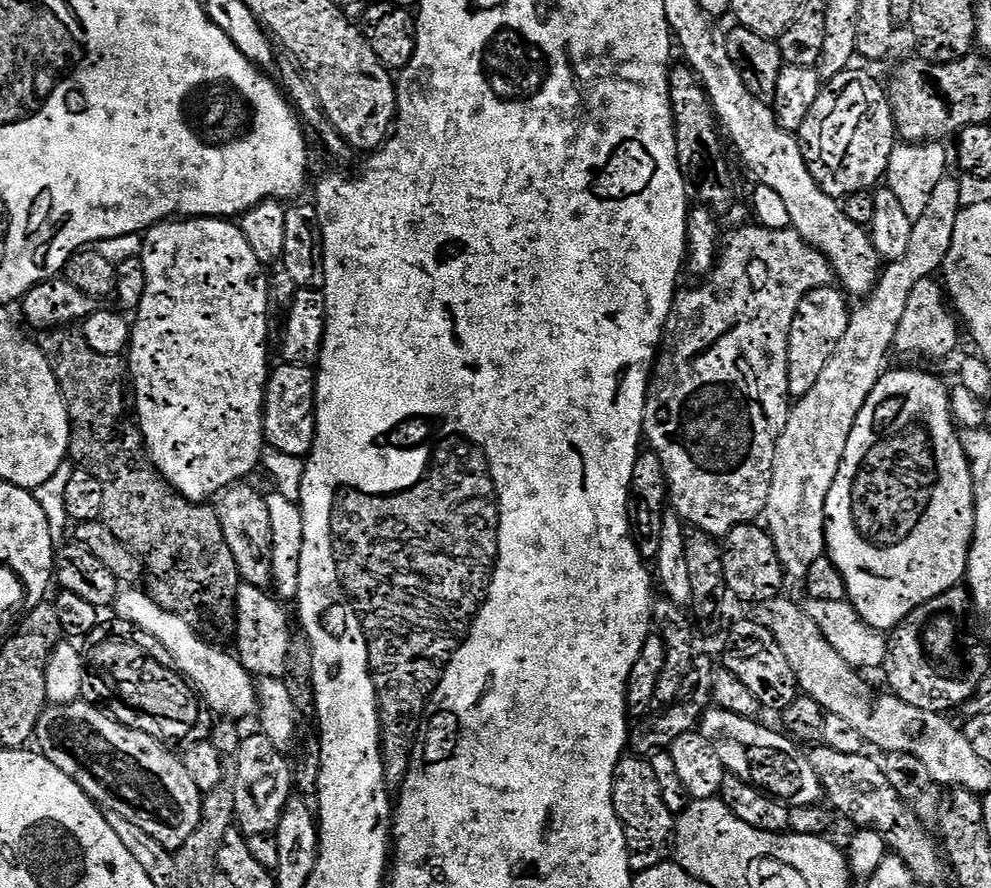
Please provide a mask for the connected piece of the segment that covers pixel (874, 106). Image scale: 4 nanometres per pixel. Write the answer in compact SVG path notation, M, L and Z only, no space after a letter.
M860 68L860 76L864 76L864 78L862 80L844 80L844 82L858 82L860 84L860 88L864 90L866 106L858 114L855 122L852 122L852 128L848 128L846 132L840 132L842 138L840 140L836 138L834 140L836 144L826 144L824 152L828 152L828 160L824 160L814 146L814 138L816 138L814 130L816 128L812 128L812 146L810 146L808 138L804 136L806 124L810 120L809 116L816 116L814 110L818 106L817 101L810 107L806 118L804 118L796 133L811 176L818 182L819 188L824 193L839 200L843 200L851 193L873 189L880 182L878 180L883 175L884 177L887 175L892 164L894 150L898 144L896 121L893 118L892 103L885 85L883 88L869 69Z

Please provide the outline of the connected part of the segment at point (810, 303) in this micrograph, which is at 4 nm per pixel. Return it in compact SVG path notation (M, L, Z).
M835 287L810 290L798 303L789 334L789 394L792 398L805 396L814 386L814 382L818 382L822 366L826 366L838 342L842 342L842 334L846 334L850 307L844 301L845 293Z

